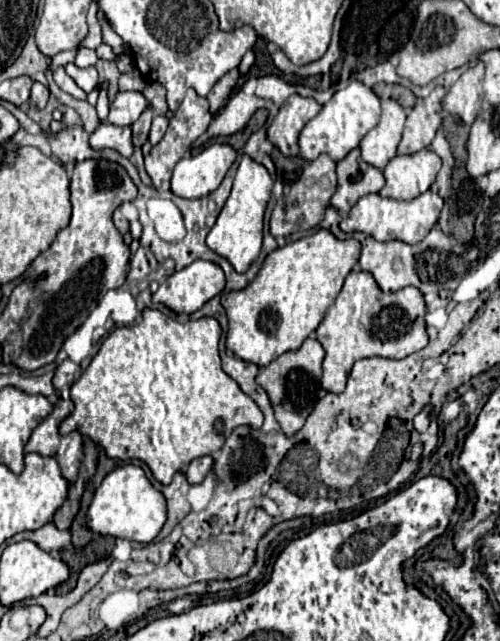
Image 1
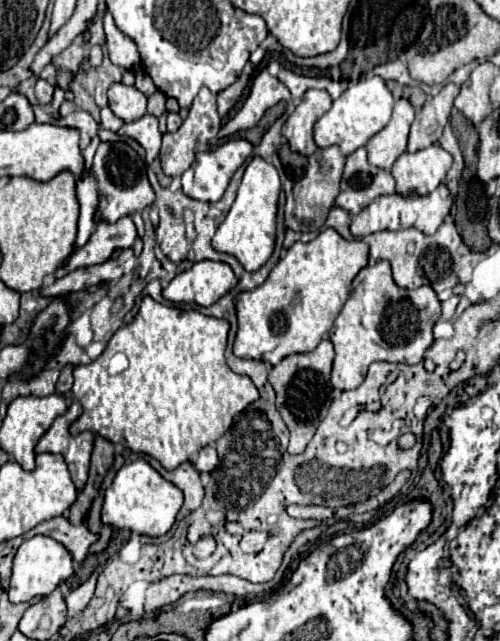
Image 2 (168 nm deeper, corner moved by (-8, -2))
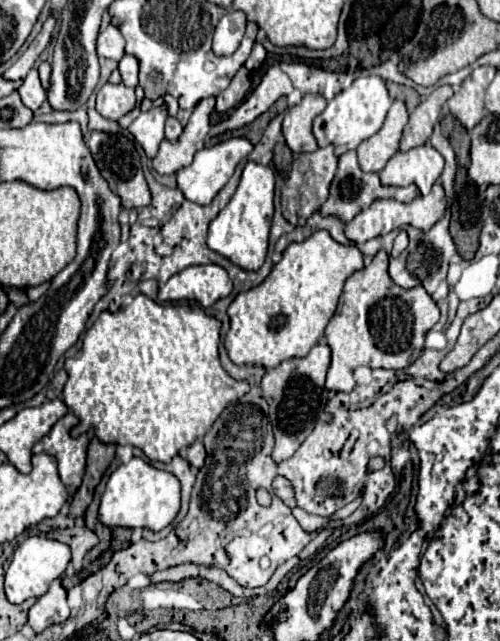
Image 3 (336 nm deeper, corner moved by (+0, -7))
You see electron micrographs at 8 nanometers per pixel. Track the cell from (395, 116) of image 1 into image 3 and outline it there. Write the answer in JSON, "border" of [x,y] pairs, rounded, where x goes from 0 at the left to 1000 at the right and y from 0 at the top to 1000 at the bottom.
{"border":[[[788,156],[788,162],[772,178],[768,197],[748,212],[728,218],[712,234],[716,256],[728,268],[760,268],[772,259],[772,253],[796,237],[804,200],[812,197],[812,190],[816,190],[816,175],[808,159]]]}

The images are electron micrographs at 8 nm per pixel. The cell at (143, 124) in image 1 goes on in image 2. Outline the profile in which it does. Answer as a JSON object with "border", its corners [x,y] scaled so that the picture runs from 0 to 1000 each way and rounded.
{"border":[[[308,142],[296,151],[296,176],[308,183],[320,183],[320,176],[328,173],[328,161],[332,161],[332,151],[324,148],[324,142]]]}

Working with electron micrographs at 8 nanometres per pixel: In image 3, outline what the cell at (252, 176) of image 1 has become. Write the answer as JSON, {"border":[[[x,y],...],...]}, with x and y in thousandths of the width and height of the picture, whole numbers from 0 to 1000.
{"border":[[[496,253],[484,265],[480,287],[448,328],[420,346],[416,387],[452,399],[484,421],[516,421],[536,390],[536,362],[548,334],[548,268],[536,259]]]}

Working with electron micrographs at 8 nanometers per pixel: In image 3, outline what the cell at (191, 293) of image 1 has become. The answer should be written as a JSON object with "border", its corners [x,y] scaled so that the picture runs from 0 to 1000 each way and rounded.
{"border":[[[380,415],[348,427],[316,456],[320,471],[396,471],[404,480],[424,477],[432,468],[464,456],[464,440],[444,415]]]}

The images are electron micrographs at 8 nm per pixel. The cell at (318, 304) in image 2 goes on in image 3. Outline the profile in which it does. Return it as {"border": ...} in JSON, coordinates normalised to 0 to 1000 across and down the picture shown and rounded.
{"border":[[[652,359],[628,362],[616,374],[600,381],[580,381],[568,390],[564,406],[544,418],[544,424],[532,431],[524,443],[516,443],[512,449],[496,456],[480,456],[464,468],[456,480],[460,515],[448,530],[460,562],[468,568],[516,568],[540,577],[540,574],[552,574],[568,562],[612,555],[620,543],[648,524],[648,512],[672,484],[688,440],[712,421],[724,421],[724,393],[708,381],[688,384],[672,378]]]}

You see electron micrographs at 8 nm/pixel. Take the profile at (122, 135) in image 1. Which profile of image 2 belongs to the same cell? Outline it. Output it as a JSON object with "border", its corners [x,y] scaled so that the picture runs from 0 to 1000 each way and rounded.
{"border":[[[288,179],[264,192],[248,192],[244,201],[236,204],[240,211],[256,211],[264,217],[272,217],[288,232],[292,232],[292,245],[296,245],[296,254],[304,254],[316,239],[320,239],[320,217],[324,217],[324,207],[316,201],[316,186],[308,179]]]}

